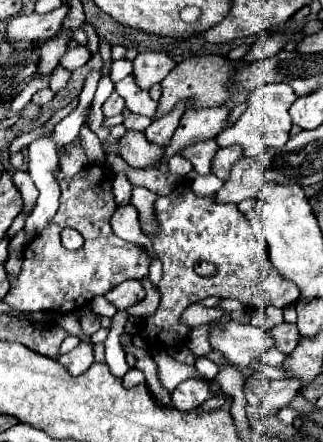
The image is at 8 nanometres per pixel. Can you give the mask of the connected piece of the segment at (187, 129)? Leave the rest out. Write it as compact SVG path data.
M224 105L198 109L198 111L186 111L182 115L182 121L180 121L170 145L164 147L164 159L158 165L158 169L166 167L166 161L172 155L176 155L180 149L186 149L200 141L216 137L226 127L226 119L228 119L228 109Z

